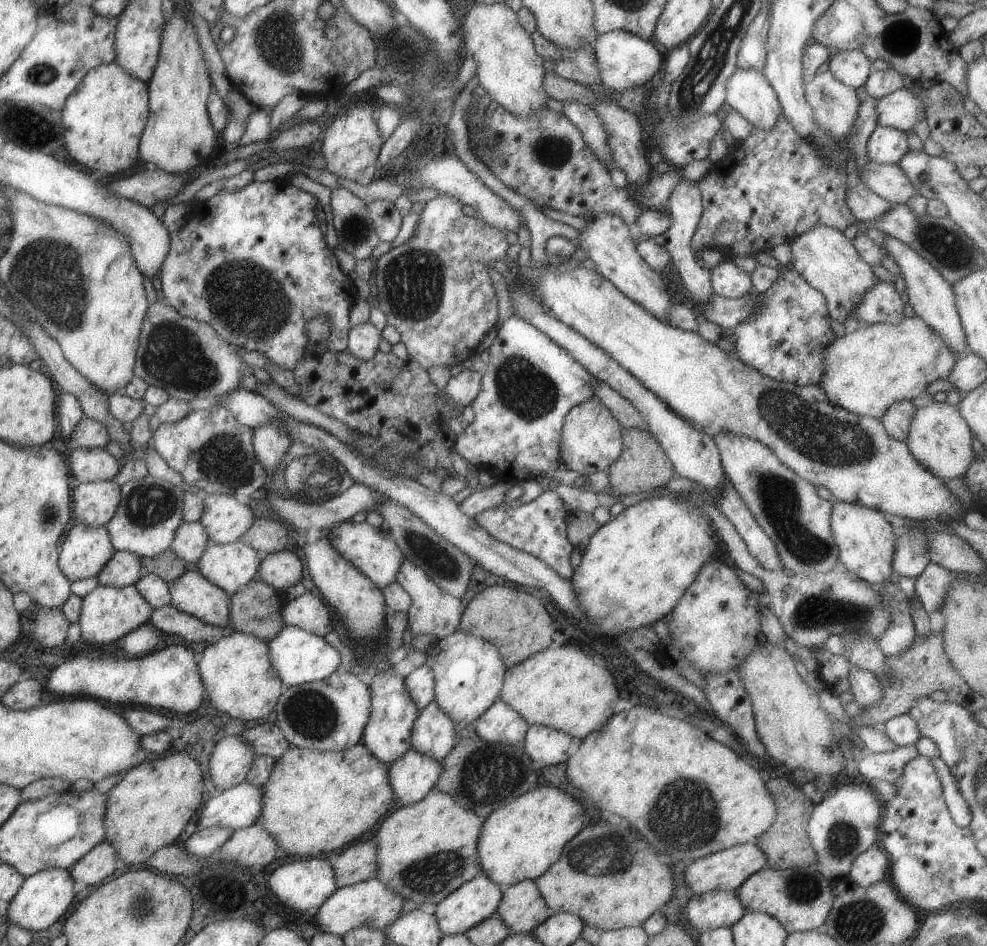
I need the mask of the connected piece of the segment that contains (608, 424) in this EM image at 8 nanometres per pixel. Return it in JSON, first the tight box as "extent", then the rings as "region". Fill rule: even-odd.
{"extent":[561,396,623,476],"region":[[[597,396],[576,405],[570,409],[563,424],[561,434],[562,465],[584,476],[602,471],[608,472],[612,463],[616,462],[622,454],[623,429]]]}

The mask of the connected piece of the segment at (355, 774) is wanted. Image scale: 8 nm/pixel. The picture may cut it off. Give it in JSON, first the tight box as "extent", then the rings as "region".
{"extent":[257,743,395,857],"region":[[[356,743],[354,746],[348,747],[341,751],[315,751],[291,746],[279,759],[275,759],[274,768],[270,778],[263,784],[261,791],[263,792],[263,807],[258,815],[257,822],[261,828],[271,834],[278,843],[282,855],[290,856],[313,856],[322,857],[333,855],[346,846],[360,840],[366,832],[372,831],[378,824],[378,820],[388,812],[388,808],[392,806],[392,799],[395,798],[393,788],[390,784],[390,765],[378,760],[370,749],[363,743]]]}

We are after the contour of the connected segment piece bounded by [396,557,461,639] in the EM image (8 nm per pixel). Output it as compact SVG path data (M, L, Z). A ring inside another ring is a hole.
M404 557L398 569L396 581L408 592L411 598L412 609L409 615L409 627L414 637L431 634L441 639L457 630L461 619L460 599L442 590L428 578L428 575L422 569L418 568L418 565Z

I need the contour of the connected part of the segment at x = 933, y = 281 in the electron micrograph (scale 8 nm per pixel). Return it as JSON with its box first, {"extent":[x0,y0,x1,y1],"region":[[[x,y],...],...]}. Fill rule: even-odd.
{"extent":[882,235,968,358],"region":[[[886,235],[882,250],[885,251],[886,256],[892,256],[899,266],[905,282],[905,291],[909,296],[909,304],[913,307],[915,314],[940,335],[957,358],[966,354],[968,352],[967,338],[958,312],[953,286],[909,244],[896,237]]]}

